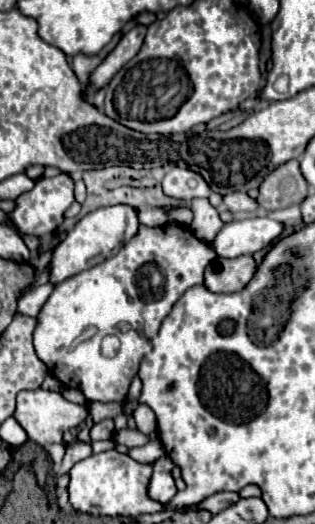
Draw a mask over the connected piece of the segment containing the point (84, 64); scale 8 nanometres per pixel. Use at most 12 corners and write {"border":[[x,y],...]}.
{"border":[[122,33],[95,56],[73,58],[77,78],[87,90],[91,88],[91,72],[116,47]]}

